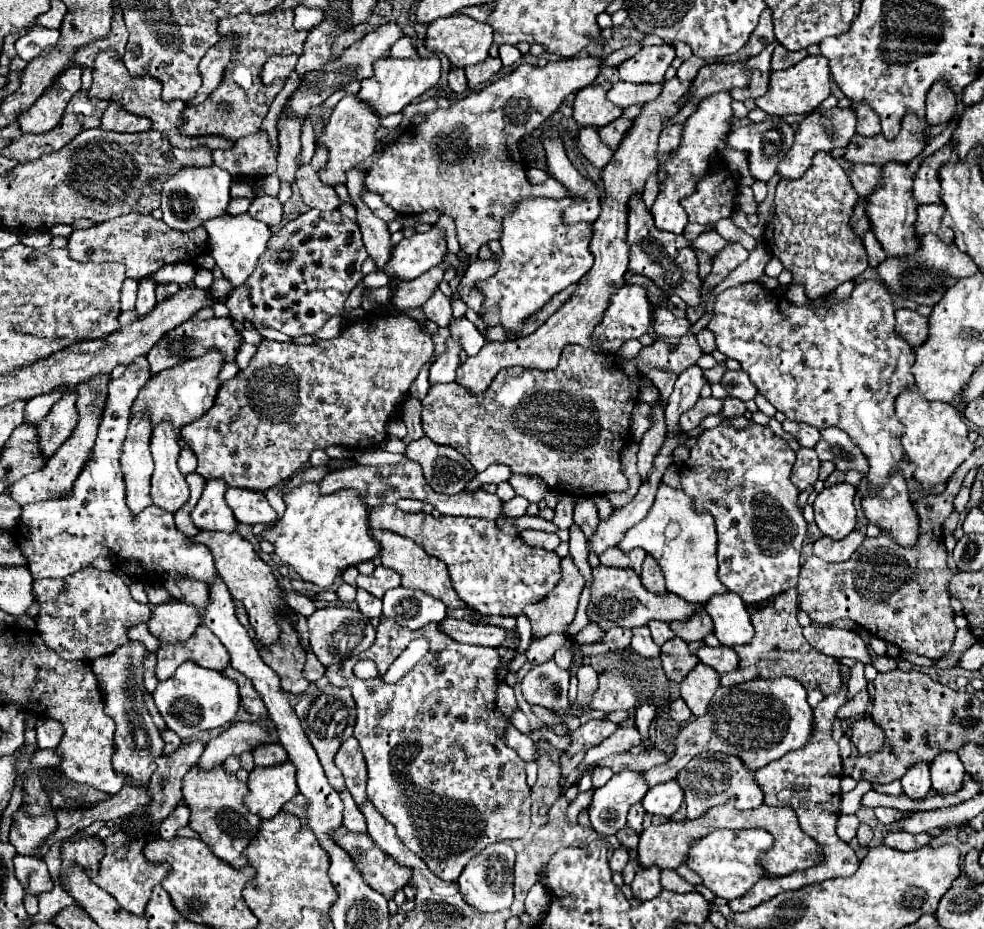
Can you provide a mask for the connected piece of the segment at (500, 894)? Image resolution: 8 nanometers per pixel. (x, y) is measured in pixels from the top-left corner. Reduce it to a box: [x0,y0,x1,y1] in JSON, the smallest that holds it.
[458,842,516,912]

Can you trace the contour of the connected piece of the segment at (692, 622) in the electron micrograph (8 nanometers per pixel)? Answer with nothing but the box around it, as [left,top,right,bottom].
[670,612,714,642]

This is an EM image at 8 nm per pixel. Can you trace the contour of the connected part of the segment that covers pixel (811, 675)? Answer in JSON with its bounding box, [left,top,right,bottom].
[722,588,840,696]

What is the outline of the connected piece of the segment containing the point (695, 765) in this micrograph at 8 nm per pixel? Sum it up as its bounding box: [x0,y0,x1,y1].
[676,752,764,818]

